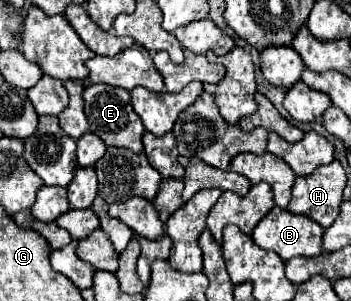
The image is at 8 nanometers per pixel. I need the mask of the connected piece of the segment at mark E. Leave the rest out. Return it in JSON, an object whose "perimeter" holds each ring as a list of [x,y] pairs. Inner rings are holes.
{"perimeter":[[[91,83],[83,91],[83,99],[85,99],[85,115],[89,119],[91,133],[95,133],[109,147],[127,147],[135,153],[143,151],[141,137],[145,133],[145,127],[131,107],[129,91],[121,87],[109,87],[103,83]]]}

